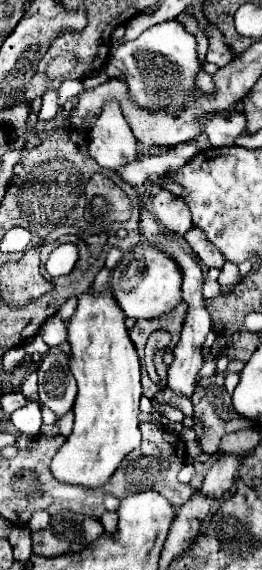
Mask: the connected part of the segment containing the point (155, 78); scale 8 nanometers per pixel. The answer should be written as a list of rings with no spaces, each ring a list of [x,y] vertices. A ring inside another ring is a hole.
[[[176,20],[154,24],[144,30],[140,38],[112,48],[110,64],[126,72],[130,96],[142,108],[178,112],[184,108],[188,92],[198,92],[194,82],[200,70],[200,62],[196,58],[196,40]]]

